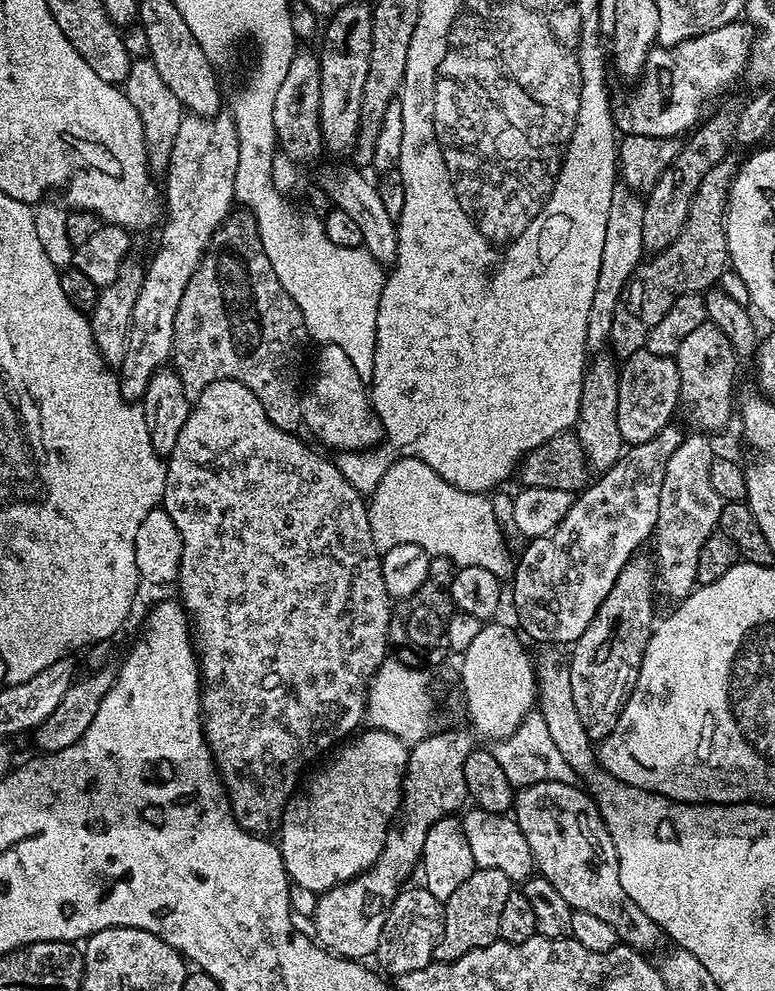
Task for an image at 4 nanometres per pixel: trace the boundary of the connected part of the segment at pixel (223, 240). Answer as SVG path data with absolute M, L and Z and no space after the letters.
M236 210L229 215L228 219L221 224L220 229L212 235L212 241L208 243L208 248L204 256L200 259L198 270L194 278L190 278L190 286L186 286L186 294L182 294L182 302L178 302L178 314L174 314L174 342L172 343L171 363L174 365L176 372L182 378L186 394L190 398L199 396L202 389L210 386L210 382L219 380L237 380L247 386L262 402L270 422L278 426L284 432L292 432L301 427L300 406L302 395L302 372L300 376L300 363L304 360L304 343L309 343L310 337L308 327L302 318L302 310L294 302L294 298L288 295L288 292L282 286L278 274L274 274L274 266L270 266L270 258L262 250L262 244L258 238L256 229L256 219L252 217L251 212L247 210Z

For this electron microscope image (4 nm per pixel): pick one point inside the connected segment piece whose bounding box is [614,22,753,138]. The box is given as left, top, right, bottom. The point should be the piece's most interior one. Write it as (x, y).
(675, 81)

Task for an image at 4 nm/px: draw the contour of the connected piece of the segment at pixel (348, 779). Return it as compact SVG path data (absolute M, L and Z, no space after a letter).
M381 728L367 731L361 731L355 738L349 739L343 745L345 748L325 768L318 769L312 777L309 775L284 808L284 818L278 829L278 847L288 879L297 888L317 894L329 892L362 875L366 869L373 868L382 854L389 831L402 808L404 771L410 748L394 734Z

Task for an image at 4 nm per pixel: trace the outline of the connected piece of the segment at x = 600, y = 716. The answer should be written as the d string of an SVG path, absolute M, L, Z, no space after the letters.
M639 560L629 564L618 574L618 582L606 594L602 606L594 614L590 626L576 643L571 645L572 660L567 661L570 670L570 694L574 694L574 707L588 739L599 742L607 738L618 726L618 718L636 685L642 666L644 651L652 636L652 570Z

